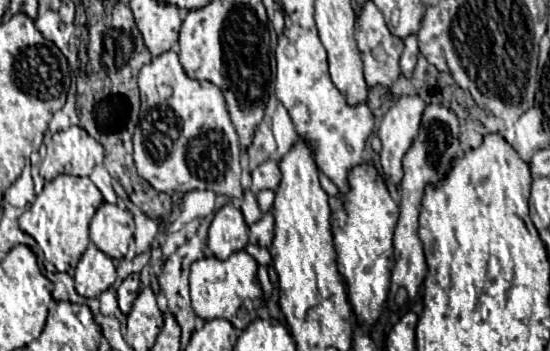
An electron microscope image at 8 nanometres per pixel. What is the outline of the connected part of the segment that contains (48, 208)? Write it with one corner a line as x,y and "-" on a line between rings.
59,174
55,180
45,182
43,192
37,196
37,200
19,218
19,226
37,240
45,259
51,262
58,272
66,272
69,268
77,266
81,254
85,252
85,248
89,244
89,222
91,222
93,214
97,212
97,208
101,204
103,204
103,196
101,196
97,186
89,178
77,178
77,176
69,176
69,174

